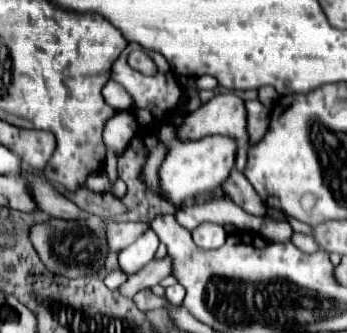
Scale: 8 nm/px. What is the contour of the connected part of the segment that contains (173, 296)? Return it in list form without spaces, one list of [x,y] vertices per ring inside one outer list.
[[[179,283],[169,286],[165,289],[165,298],[167,301],[169,301],[169,303],[173,303],[173,305],[181,305],[184,297],[185,289]]]

